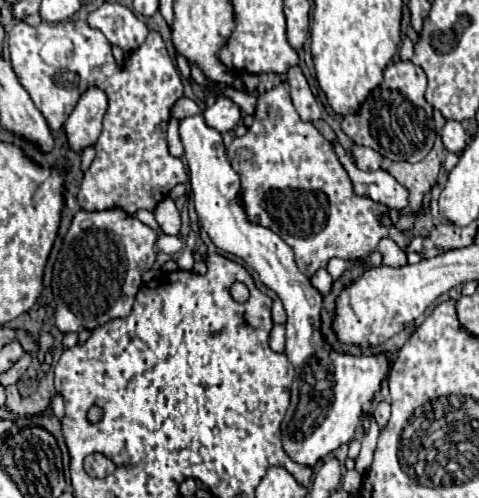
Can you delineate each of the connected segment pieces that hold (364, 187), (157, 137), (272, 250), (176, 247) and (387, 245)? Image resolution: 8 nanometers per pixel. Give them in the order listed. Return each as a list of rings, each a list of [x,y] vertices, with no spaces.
[[[334,145],[340,163],[348,171],[348,177],[354,185],[354,191],[358,195],[366,195],[376,203],[386,205],[388,209],[398,209],[404,211],[408,207],[408,189],[400,185],[388,171],[378,169],[378,171],[360,171],[346,155],[342,145]]]
[[[16,21],[8,33],[8,47],[10,61],[22,87],[54,131],[66,123],[66,117],[88,85],[96,83],[108,95],[100,143],[95,144],[96,159],[84,173],[78,193],[82,209],[102,211],[122,207],[128,215],[134,215],[138,209],[154,211],[174,185],[188,181],[182,161],[172,157],[166,145],[170,109],[176,99],[182,97],[182,83],[158,31],[150,31],[144,45],[130,53],[126,69],[116,65],[108,39],[86,21],[52,25],[42,21],[36,27]]]
[[[194,115],[180,119],[180,139],[186,149],[190,185],[202,229],[210,235],[218,249],[244,259],[260,275],[260,281],[284,303],[288,313],[286,357],[294,365],[296,375],[292,383],[292,401],[282,423],[282,443],[286,453],[296,463],[314,465],[318,459],[326,457],[354,437],[364,403],[370,403],[378,395],[382,381],[388,379],[390,357],[388,353],[350,355],[334,351],[320,331],[322,295],[310,279],[298,271],[294,251],[290,251],[290,247],[274,231],[246,219],[238,201],[240,177],[226,159],[222,135],[208,127],[200,115]]]
[[[160,235],[158,237],[158,249],[162,251],[162,253],[178,253],[180,249],[182,249],[182,241],[180,241],[180,237],[172,237],[172,235]]]
[[[382,239],[380,245],[378,245],[378,251],[382,253],[382,265],[388,265],[388,267],[400,267],[406,263],[406,253],[390,239]]]

